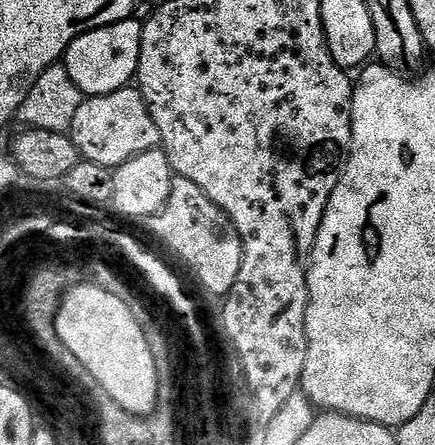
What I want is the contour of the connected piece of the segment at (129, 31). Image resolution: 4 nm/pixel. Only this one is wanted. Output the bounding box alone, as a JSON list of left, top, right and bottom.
[63,17,142,98]

